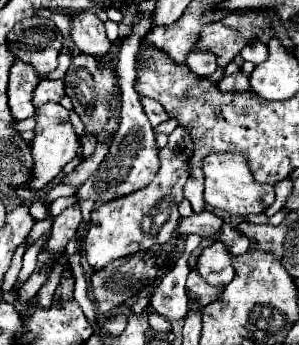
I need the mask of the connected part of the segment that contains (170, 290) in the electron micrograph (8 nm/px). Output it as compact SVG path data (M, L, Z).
M187 236L187 246L183 256L177 260L173 270L161 280L161 284L155 288L151 296L151 310L165 316L169 322L181 320L187 312L187 298L185 298L185 280L189 274L187 258L191 250L201 242L199 236Z

